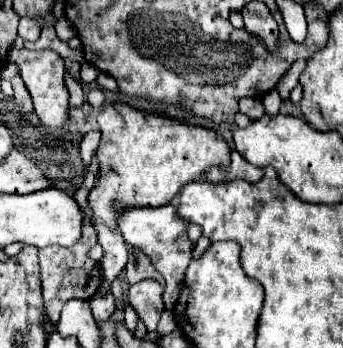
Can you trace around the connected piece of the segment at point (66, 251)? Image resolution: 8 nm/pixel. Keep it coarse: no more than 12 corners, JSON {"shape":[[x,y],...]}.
{"shape":[[84,220],[72,248],[38,252],[46,312],[56,324],[70,298],[100,286],[100,266],[88,258],[96,232]]}

